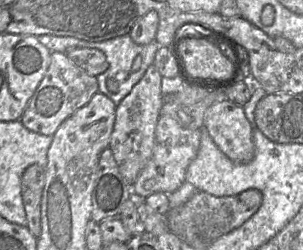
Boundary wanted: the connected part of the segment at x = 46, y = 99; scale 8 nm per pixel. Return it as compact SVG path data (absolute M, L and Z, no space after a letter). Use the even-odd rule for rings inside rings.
M51 52L50 63L46 73L29 100L20 121L23 126L34 133L53 136L59 126L76 110L86 105L98 91L95 76L74 64L63 52Z

